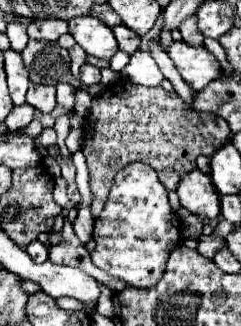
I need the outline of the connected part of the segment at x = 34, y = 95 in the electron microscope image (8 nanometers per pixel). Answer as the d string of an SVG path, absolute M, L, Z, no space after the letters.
M29 85L27 103L41 113L51 113L55 109L55 87L51 85Z

